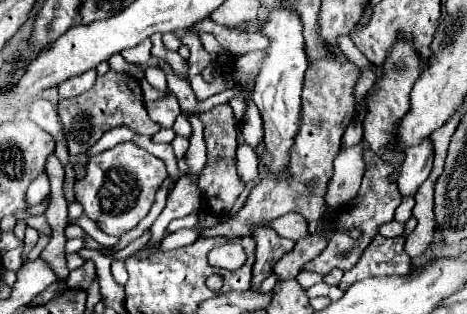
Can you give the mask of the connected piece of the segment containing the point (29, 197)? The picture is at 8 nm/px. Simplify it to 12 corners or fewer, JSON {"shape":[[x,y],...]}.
{"shape":[[37,175],[27,189],[25,203],[37,205],[49,195],[47,175]]}

